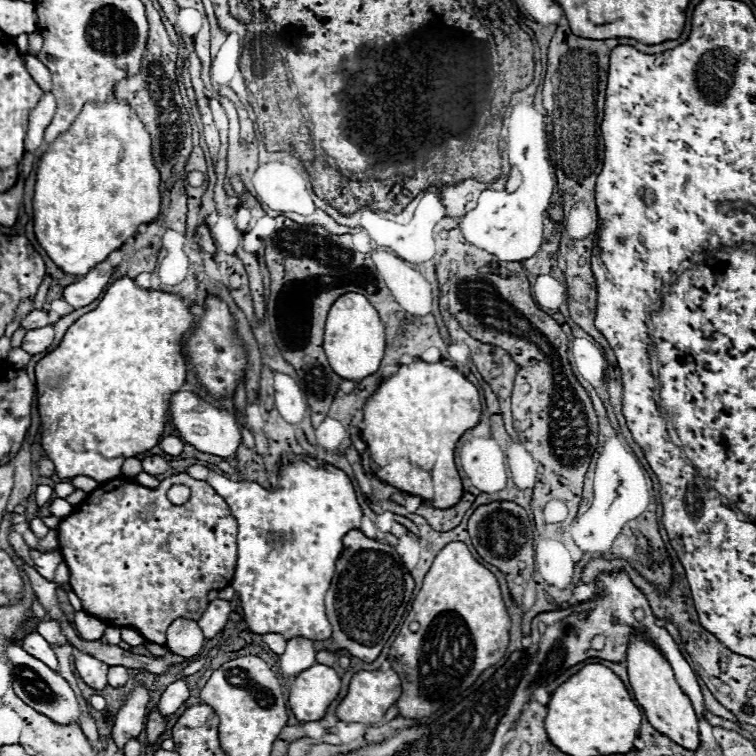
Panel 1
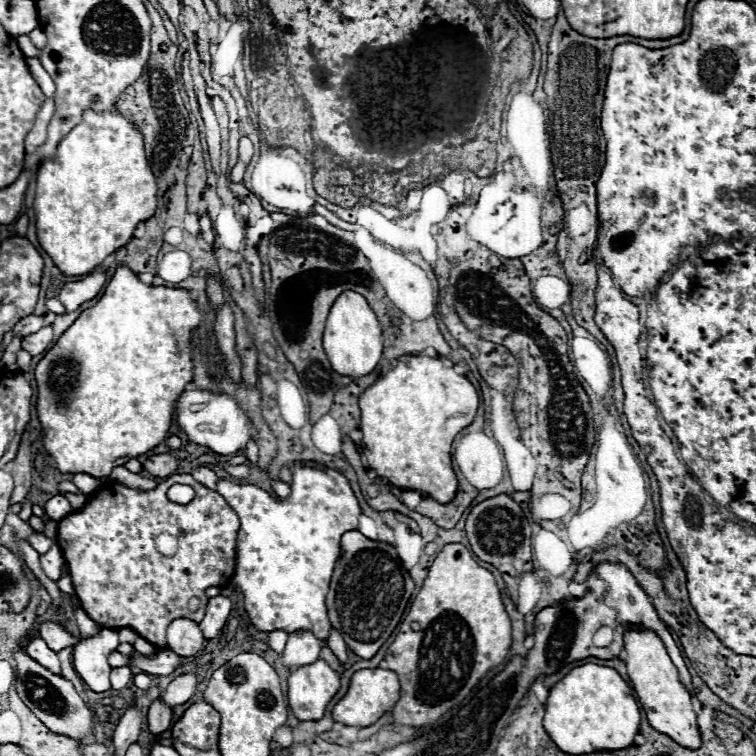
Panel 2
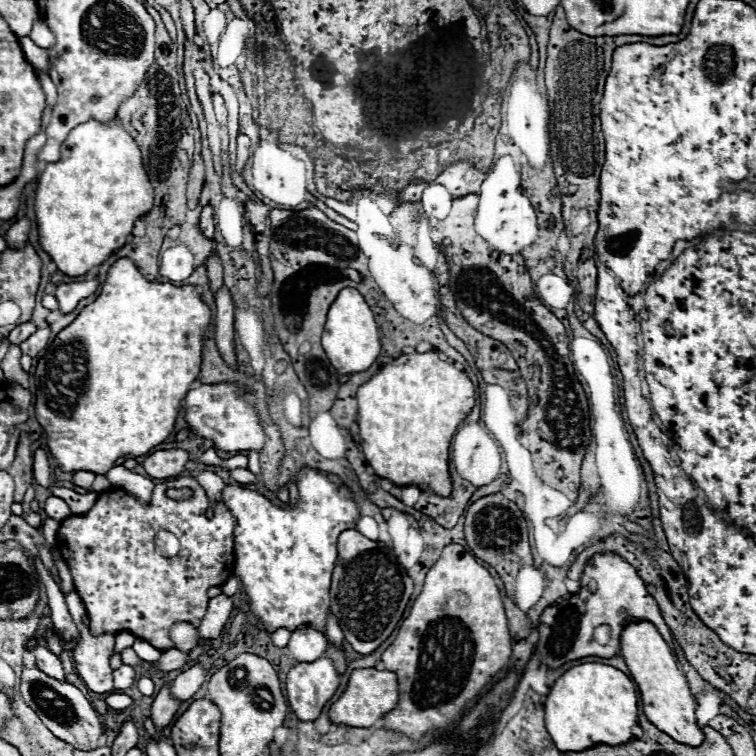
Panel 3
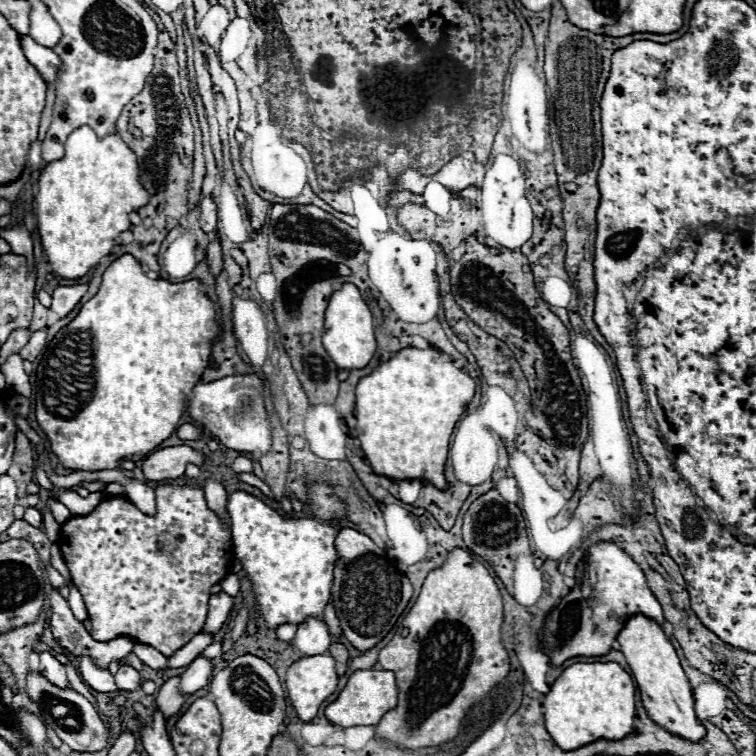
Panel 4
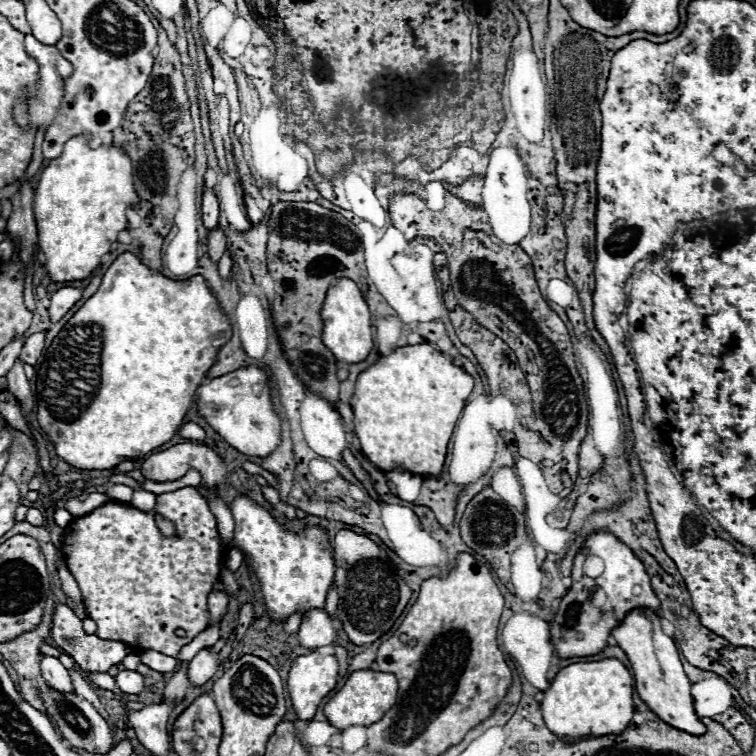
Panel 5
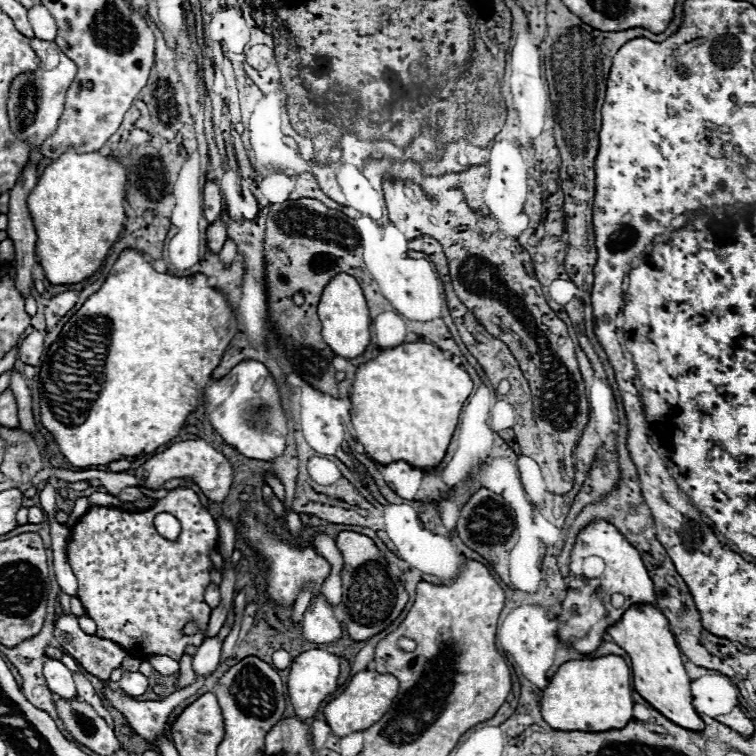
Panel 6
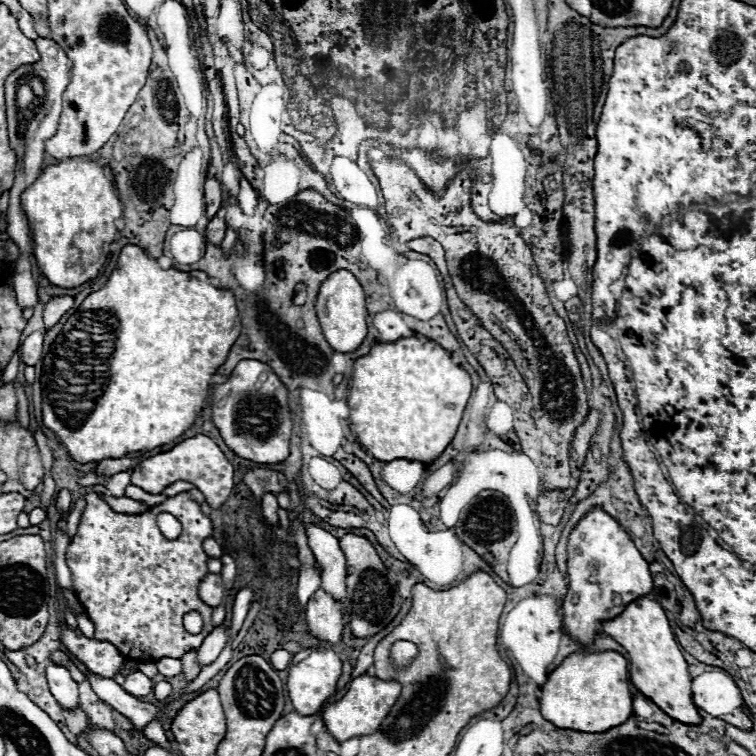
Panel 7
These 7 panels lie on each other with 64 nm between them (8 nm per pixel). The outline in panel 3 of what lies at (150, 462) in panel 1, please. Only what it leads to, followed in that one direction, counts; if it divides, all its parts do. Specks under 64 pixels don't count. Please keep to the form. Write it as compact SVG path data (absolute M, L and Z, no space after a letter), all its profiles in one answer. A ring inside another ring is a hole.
M172 448L172 450L158 450L150 454L142 466L150 478L164 480L164 478L178 476L188 460L190 460L190 452L182 448Z

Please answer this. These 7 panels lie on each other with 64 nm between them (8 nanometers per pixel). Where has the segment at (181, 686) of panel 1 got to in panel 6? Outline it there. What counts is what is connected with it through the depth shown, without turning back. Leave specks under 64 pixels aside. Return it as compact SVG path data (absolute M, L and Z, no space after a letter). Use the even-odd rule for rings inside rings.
M214 636L214 638L206 638L204 644L202 644L200 648L196 648L192 666L194 666L194 670L196 670L198 676L212 674L212 672L218 668L220 648L222 648L222 642L220 642L218 636Z

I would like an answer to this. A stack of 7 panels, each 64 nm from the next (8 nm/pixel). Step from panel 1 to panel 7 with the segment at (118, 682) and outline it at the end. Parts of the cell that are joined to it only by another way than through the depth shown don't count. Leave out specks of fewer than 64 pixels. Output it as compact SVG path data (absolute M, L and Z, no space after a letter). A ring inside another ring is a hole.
M132 672L126 676L126 682L122 684L124 690L128 690L134 696L148 696L154 688L152 680L148 676L144 676L142 672Z

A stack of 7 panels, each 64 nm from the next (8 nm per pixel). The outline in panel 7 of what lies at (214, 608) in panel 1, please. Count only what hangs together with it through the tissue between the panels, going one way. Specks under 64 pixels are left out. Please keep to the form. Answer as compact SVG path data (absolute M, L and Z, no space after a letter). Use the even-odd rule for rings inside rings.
M206 574L198 586L198 596L208 606L220 606L224 598L224 582L220 574Z

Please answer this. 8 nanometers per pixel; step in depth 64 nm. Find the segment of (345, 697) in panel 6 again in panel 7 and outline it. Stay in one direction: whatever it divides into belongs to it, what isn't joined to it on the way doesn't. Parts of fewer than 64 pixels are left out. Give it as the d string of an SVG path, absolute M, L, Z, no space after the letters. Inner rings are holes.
M366 674L354 678L350 682L348 692L338 702L326 706L326 710L322 714L330 736L338 742L346 742L356 736L366 736L366 734L378 732L378 726L382 724L382 720L386 718L386 714L390 712L390 708L398 700L398 694L400 694L400 684L394 680L386 682L386 680L366 676Z

